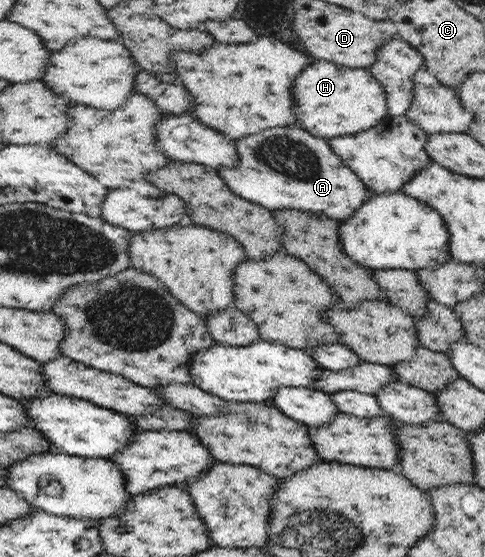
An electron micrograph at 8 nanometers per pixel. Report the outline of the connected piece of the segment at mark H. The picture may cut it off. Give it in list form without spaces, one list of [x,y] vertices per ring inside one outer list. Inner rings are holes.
[[[313,60],[313,65],[297,76],[294,97],[298,122],[295,127],[303,128],[315,137],[330,139],[337,136],[353,135],[371,129],[388,116],[388,94],[384,85],[377,81],[366,68],[355,68],[337,65],[327,60]]]

